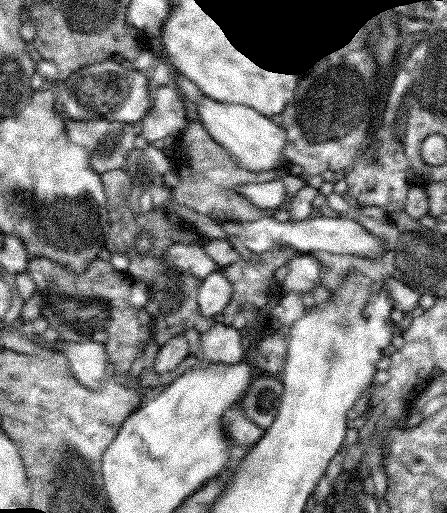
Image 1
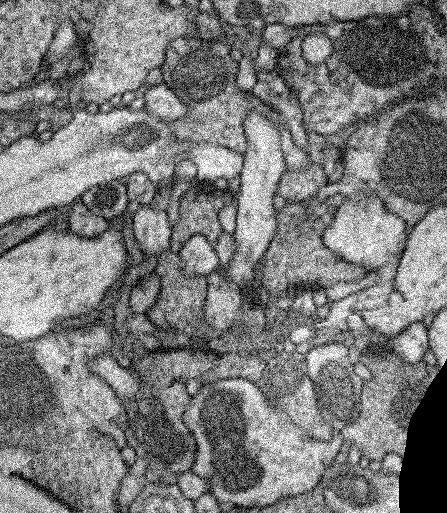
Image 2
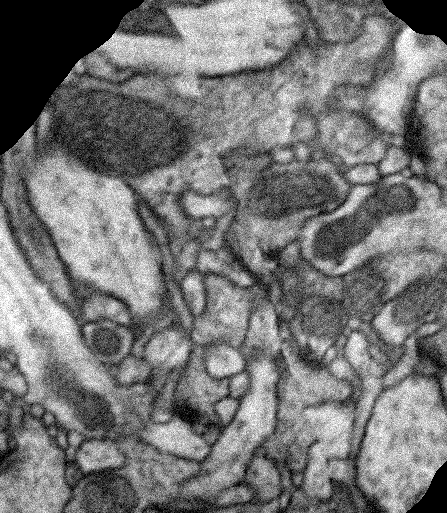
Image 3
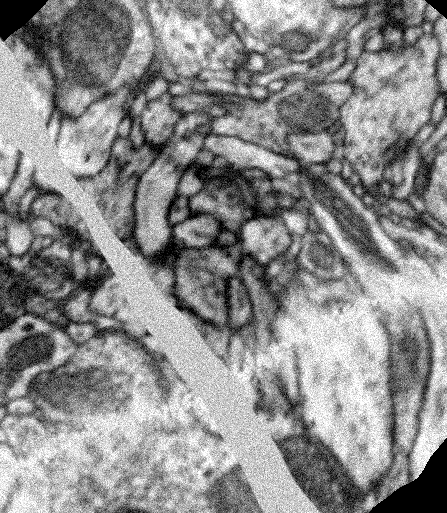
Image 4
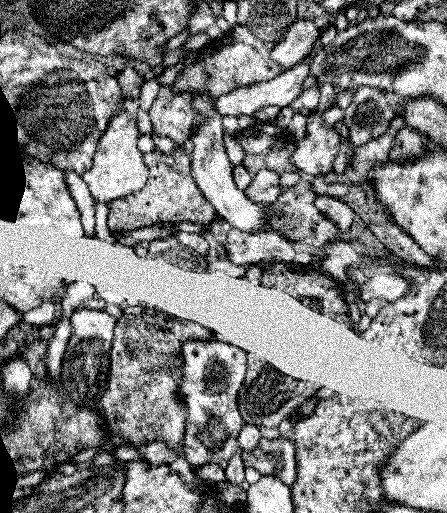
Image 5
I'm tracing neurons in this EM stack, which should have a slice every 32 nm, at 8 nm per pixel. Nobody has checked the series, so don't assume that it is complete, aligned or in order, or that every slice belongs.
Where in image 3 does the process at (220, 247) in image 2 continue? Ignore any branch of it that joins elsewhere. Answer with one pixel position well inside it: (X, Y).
(239, 383)

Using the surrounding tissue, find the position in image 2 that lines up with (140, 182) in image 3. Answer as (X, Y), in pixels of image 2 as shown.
(39, 349)

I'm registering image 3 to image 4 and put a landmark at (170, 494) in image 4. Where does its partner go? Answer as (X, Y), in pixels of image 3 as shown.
(232, 97)

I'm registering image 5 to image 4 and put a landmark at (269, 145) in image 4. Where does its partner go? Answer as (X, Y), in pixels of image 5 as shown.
(265, 76)

